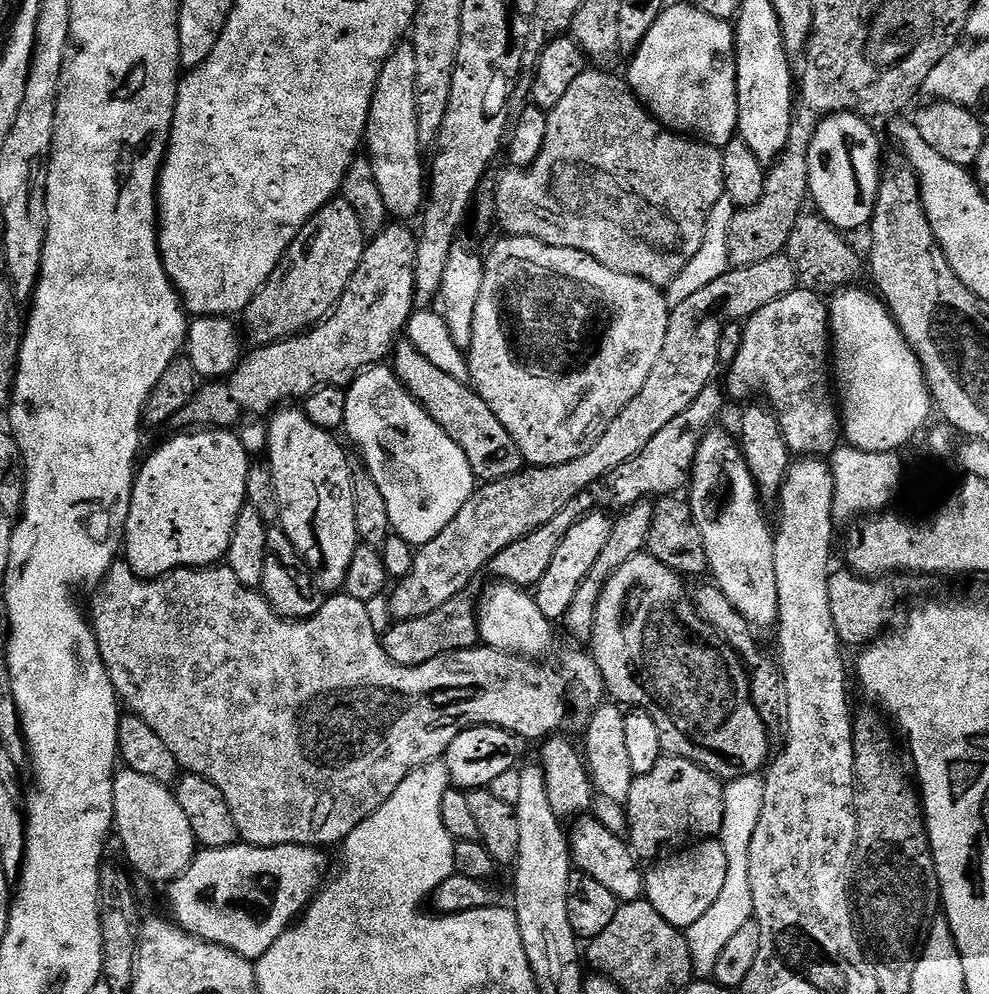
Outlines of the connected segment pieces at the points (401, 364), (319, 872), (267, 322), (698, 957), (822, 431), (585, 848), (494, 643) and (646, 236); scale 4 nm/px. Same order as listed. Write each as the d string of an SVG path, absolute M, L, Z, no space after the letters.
M407 338L401 339L391 353L390 367L399 378L400 385L424 407L426 414L430 414L430 418L434 418L434 422L438 422L438 426L442 426L442 430L446 430L446 434L450 434L450 438L454 438L454 442L462 446L462 454L466 454L466 462L470 462L470 470L475 474L477 481L506 480L511 476L520 475L526 464L524 455L518 450L514 438L506 434L506 426L502 426L502 422L494 418L494 410L490 410L490 406L482 402L475 388L458 382L458 378L450 378L450 374L438 370L438 366L431 365L426 358L422 358L422 354L418 354L418 350L414 350Z
M237 842L228 848L206 848L197 851L184 875L167 885L171 919L185 932L211 944L234 950L242 958L257 961L284 931L296 923L298 917L316 897L325 879L328 860L323 851L307 844L283 844L273 848L259 848L253 844Z
M343 198L322 206L294 237L267 284L244 307L242 332L248 335L249 345L264 348L267 344L299 336L319 324L336 307L350 278L354 278L365 247L366 237L358 216Z
M759 775L743 776L724 784L726 814L718 839L726 850L726 883L714 906L710 906L710 910L706 910L706 914L686 930L692 971L697 977L714 977L714 966L718 966L722 950L732 941L734 934L746 926L746 922L754 919L750 890L750 838L754 838L754 826L758 826L763 801L764 781Z
M797 286L792 292L788 292L776 300L772 300L770 306L762 306L762 310L758 310L758 314L754 314L749 320L743 321L742 325L744 333L742 334L741 350L738 352L738 358L734 358L734 362L727 369L727 395L731 397L731 399L733 396L736 400L744 400L743 402L751 401L753 398L763 398L767 401L772 411L776 413L778 422L782 426L782 434L786 438L786 446L791 450L793 457L831 457L832 453L842 444L842 413L838 407L837 397L834 395L834 376L830 371L830 308L826 303L825 297L817 292L812 292L806 287Z
M585 814L571 825L568 847L572 850L573 865L601 886L606 886L606 890L610 890L610 894L614 894L614 898L621 904L629 904L644 896L645 869L641 861L637 860L627 839L606 830L606 826L602 826L595 815Z
M507 582L493 583L493 588L484 596L484 601L478 604L478 619L480 621L480 638L487 647L508 652L512 656L525 658L544 658L552 648L553 621L538 610L538 602L531 591L516 587Z
M585 70L578 74L578 78L566 89L566 94L558 101L558 106L548 113L548 125L546 126L546 142L542 145L542 154L529 168L509 167L508 172L500 176L500 181L494 184L496 194L496 220L505 229L509 236L529 236L536 238L538 242L546 242L550 246L569 248L570 250L582 250L590 254L602 266L610 266L610 270L618 270L618 274L630 274L634 278L642 278L646 282L657 286L666 286L698 254L702 246L702 238L706 230L706 222L718 206L718 202L724 197L724 179L722 178L722 151L719 148L702 144L695 138L681 136L678 132L672 132L663 124L652 117L652 113L641 104L640 100L631 88L628 87L627 79L620 80L608 70Z

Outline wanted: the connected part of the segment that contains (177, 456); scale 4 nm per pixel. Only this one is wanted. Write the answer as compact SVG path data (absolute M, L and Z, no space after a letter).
M188 430L168 440L148 461L139 465L124 527L122 552L141 580L157 580L175 568L216 566L228 555L234 522L246 507L250 455L232 430Z

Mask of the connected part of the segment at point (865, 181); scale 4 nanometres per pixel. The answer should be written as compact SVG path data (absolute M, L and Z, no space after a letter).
M835 112L820 123L808 151L811 203L816 203L815 211L844 234L871 225L880 189L880 140L868 124L855 112Z

